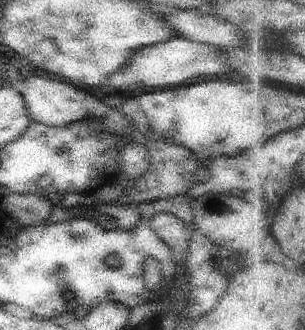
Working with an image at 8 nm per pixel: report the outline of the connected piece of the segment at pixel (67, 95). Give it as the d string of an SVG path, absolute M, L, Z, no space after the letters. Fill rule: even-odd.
M32 75L26 80L22 98L26 101L30 116L34 121L44 123L51 127L65 127L84 119L97 119L110 110L102 100L96 96L75 88L74 86L52 79L52 76Z

